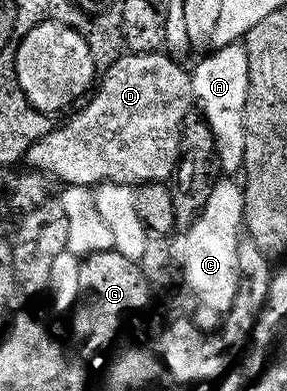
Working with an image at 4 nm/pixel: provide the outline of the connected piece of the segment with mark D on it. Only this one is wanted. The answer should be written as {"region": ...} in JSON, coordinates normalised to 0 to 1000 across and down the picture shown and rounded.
{"region":[[[554,130],[418,138],[411,156],[355,184],[338,212],[345,235],[314,246],[307,266],[265,281],[237,315],[192,320],[98,379],[91,425],[206,455],[209,471],[296,481],[362,463],[481,473],[592,460],[631,404],[624,338],[638,332],[638,302],[672,274],[666,182],[634,169],[634,159]]]}

